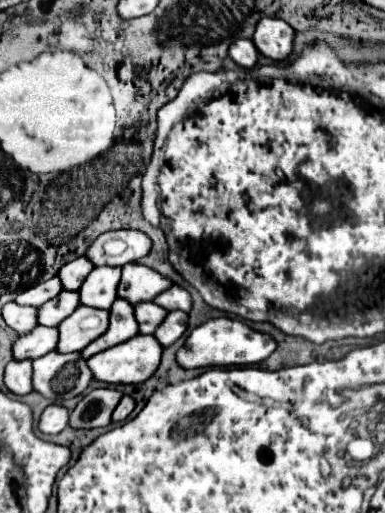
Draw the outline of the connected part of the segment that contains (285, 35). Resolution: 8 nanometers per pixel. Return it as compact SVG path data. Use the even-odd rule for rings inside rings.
M262 17L252 35L252 43L256 45L256 49L272 61L282 61L290 55L292 39L294 29L286 21L272 17Z

